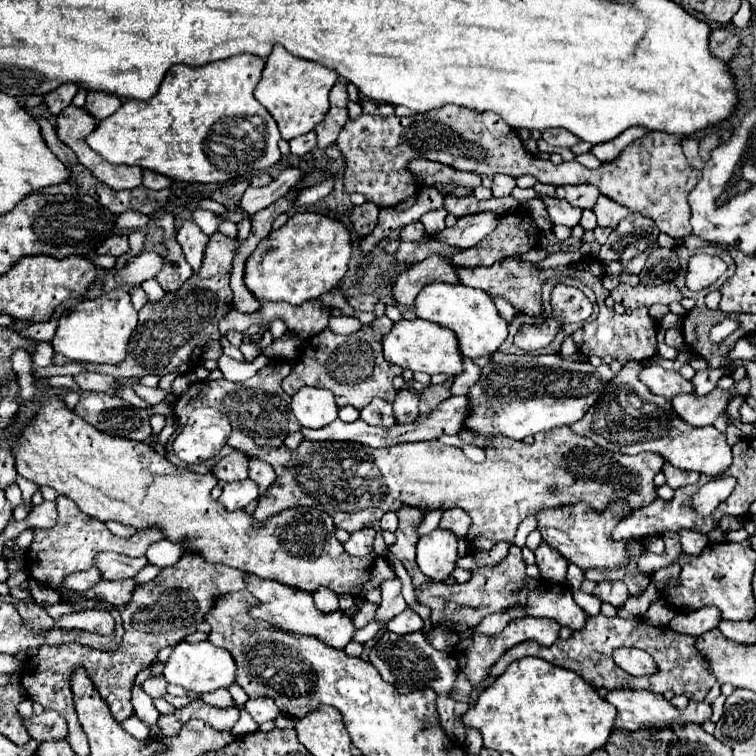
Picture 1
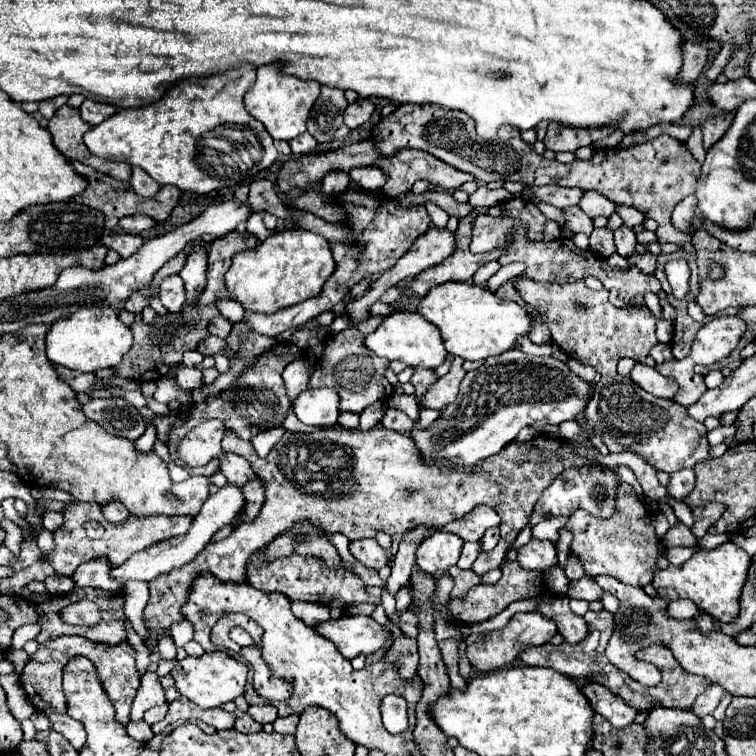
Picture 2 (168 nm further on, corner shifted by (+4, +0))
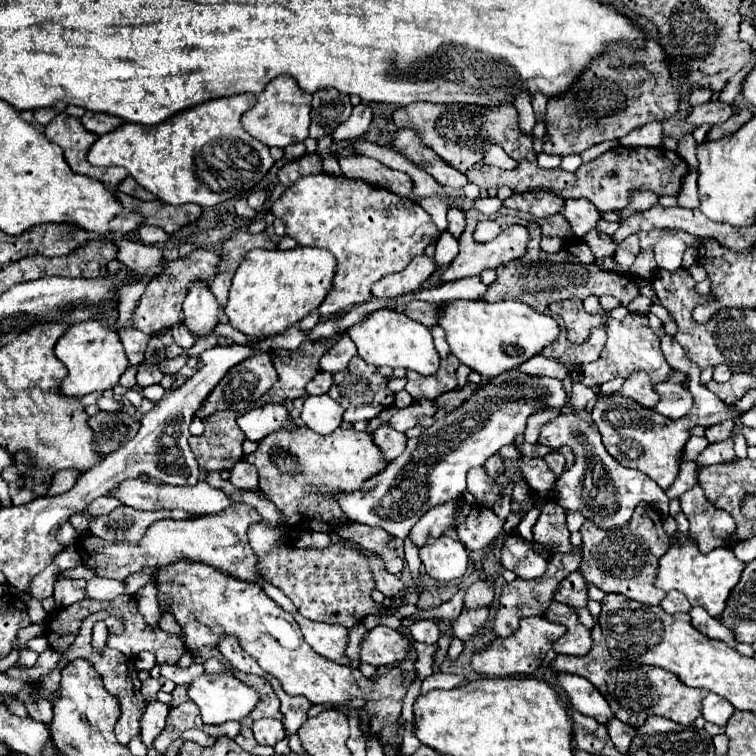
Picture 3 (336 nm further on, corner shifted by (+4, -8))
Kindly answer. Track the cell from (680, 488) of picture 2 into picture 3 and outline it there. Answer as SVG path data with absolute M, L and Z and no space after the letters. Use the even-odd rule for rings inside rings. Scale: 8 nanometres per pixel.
M699 484L689 492L681 494L681 510L691 524L689 536L697 542L701 552L711 552L717 546L735 544L733 540L729 540L735 532L733 516L715 508L707 500Z

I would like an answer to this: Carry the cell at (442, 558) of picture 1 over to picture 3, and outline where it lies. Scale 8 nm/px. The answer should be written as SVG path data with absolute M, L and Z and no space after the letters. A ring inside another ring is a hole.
M447 534L439 538L427 538L419 550L419 558L425 566L425 572L439 582L461 578L467 572L469 562L465 546Z

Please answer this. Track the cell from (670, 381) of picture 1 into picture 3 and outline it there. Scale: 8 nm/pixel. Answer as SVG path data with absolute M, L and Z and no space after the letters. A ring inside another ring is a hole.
M637 372L637 374L631 374L625 384L619 388L617 392L619 396L625 396L625 398L631 398L635 400L637 404L645 406L645 408L653 408L655 402L657 402L657 392L655 388L651 386L649 382L649 376L645 372Z

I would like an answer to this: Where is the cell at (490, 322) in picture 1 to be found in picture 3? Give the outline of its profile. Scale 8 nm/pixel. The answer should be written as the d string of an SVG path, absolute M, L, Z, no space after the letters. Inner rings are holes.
M455 300L449 310L441 314L439 326L447 332L451 354L455 354L471 370L485 378L495 378L501 372L521 366L525 360L541 354L559 336L555 318L533 310L521 302L481 302L481 300Z

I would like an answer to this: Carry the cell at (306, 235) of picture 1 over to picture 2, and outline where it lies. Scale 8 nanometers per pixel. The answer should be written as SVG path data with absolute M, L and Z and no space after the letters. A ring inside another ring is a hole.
M281 228L265 238L257 248L235 254L233 264L225 274L225 284L231 298L245 310L273 314L317 296L333 272L335 260L331 246L321 234L305 228Z

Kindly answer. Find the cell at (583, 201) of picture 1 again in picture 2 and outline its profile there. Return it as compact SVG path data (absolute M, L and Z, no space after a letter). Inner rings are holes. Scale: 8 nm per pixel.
M549 184L549 186L539 186L539 188L525 188L523 198L529 198L529 196L535 196L537 200L553 204L557 208L565 208L565 206L575 206L581 200L583 190Z

